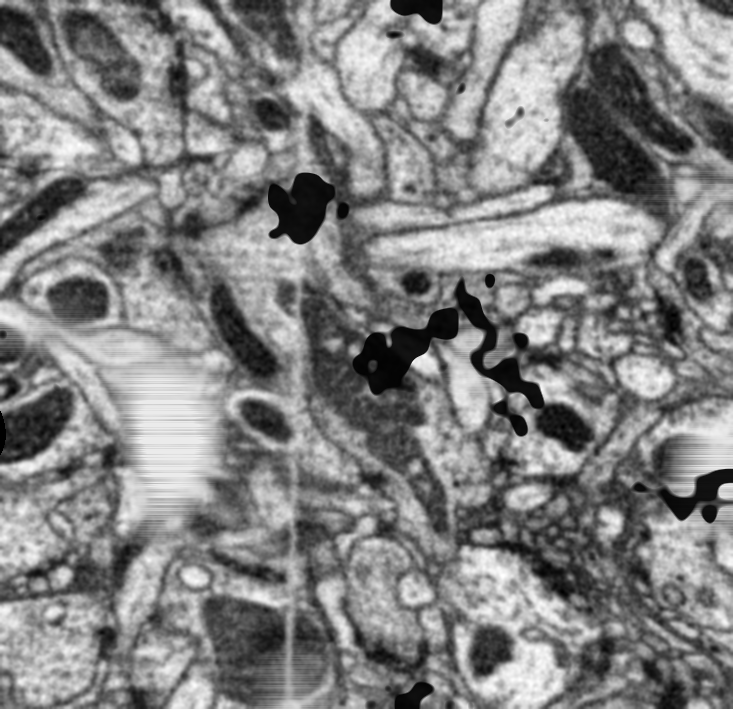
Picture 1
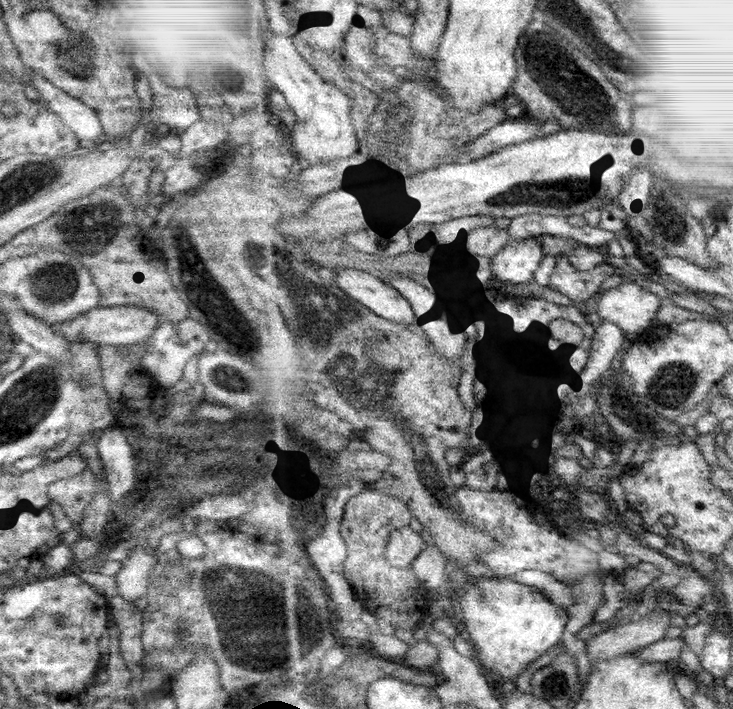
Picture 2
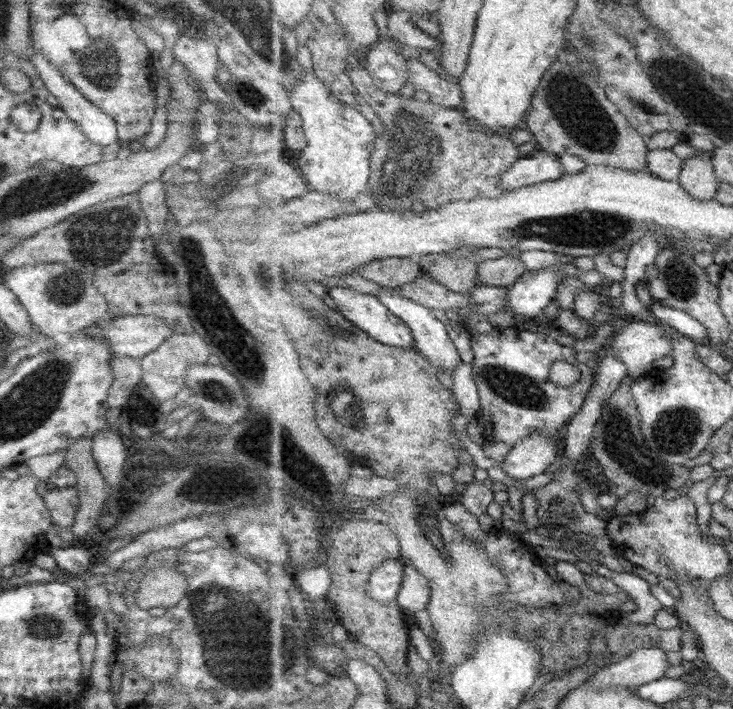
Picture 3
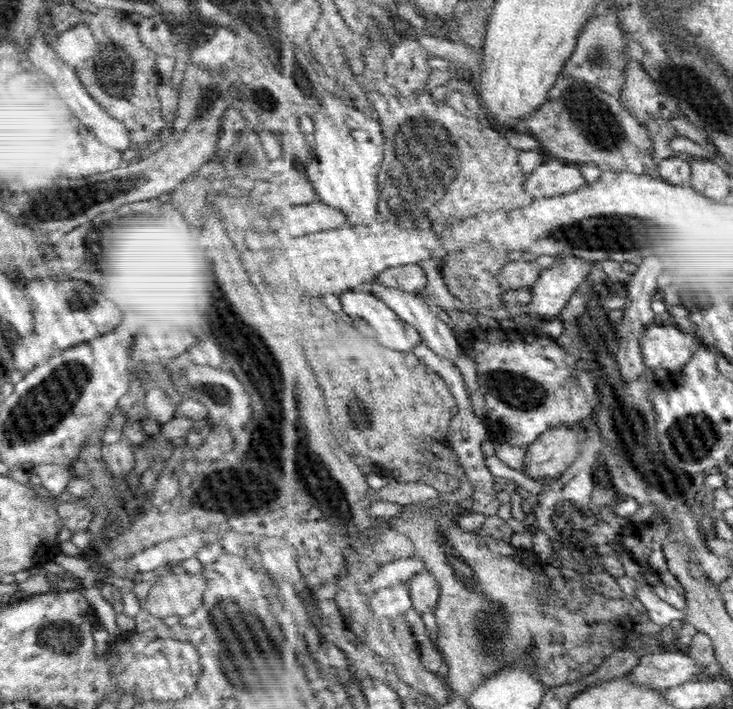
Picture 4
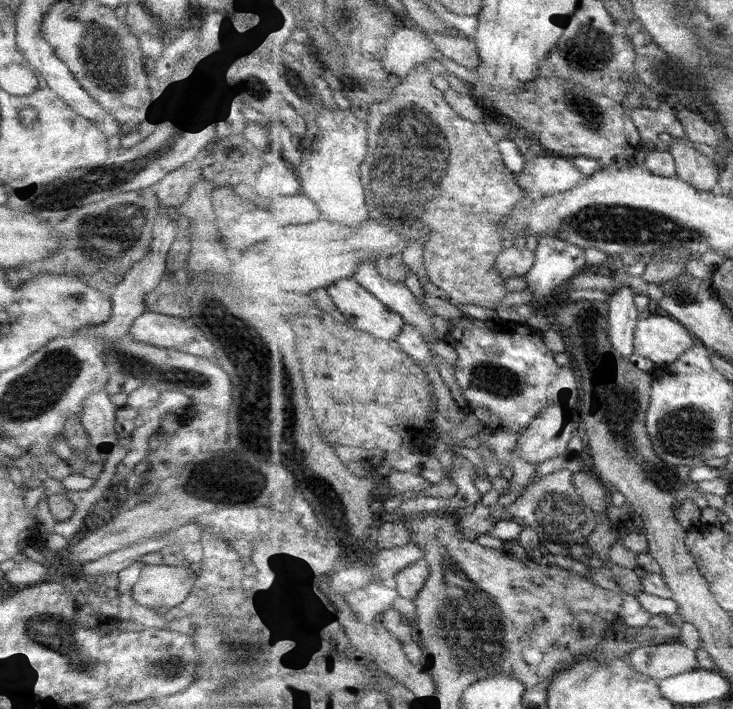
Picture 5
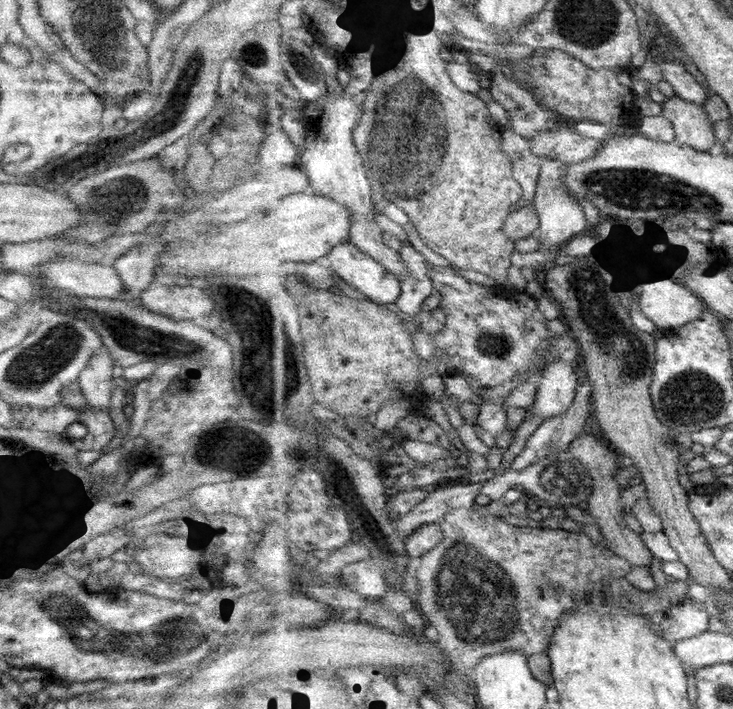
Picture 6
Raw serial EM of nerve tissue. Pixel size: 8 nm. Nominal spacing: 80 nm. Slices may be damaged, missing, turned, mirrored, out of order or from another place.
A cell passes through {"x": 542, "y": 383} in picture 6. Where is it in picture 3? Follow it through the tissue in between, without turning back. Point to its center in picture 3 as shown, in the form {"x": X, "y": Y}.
{"x": 531, "y": 457}

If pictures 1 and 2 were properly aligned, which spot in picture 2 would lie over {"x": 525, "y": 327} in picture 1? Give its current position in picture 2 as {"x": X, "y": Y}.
{"x": 497, "y": 270}

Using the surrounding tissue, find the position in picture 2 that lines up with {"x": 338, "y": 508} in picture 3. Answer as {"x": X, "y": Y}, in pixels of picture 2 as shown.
{"x": 345, "y": 483}

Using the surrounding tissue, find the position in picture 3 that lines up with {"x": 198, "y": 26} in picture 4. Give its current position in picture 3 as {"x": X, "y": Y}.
{"x": 187, "y": 18}

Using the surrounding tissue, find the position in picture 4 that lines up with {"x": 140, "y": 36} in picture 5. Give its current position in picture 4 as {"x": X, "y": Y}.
{"x": 152, "y": 45}

